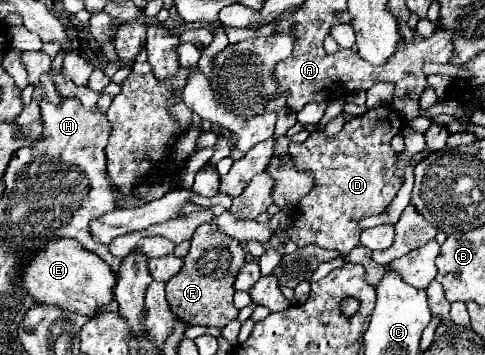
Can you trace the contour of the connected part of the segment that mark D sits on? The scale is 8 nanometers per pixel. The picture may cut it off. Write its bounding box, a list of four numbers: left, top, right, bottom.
[286,105,404,257]

